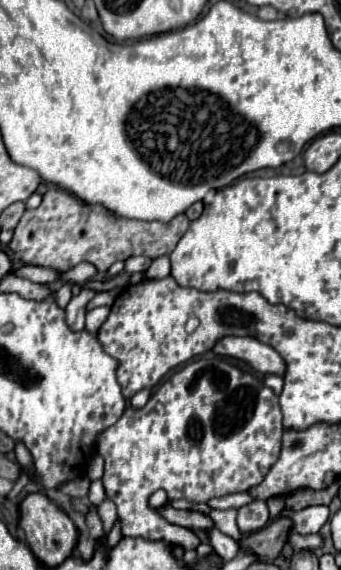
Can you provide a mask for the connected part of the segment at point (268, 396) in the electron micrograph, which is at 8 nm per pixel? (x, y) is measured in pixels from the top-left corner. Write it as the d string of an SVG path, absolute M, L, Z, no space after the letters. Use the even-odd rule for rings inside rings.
M198 359L184 365L152 393L142 409L126 407L118 423L108 427L98 439L96 449L106 463L102 483L108 499L112 499L118 507L122 535L164 539L184 547L186 551L196 549L200 545L198 535L188 528L169 523L159 515L150 515L153 508L148 505L148 497L154 491L164 489L168 499L210 501L230 493L250 491L250 487L262 483L270 467L278 461L282 449L282 431L284 427L278 397L262 383L262 379L240 371L224 359Z

